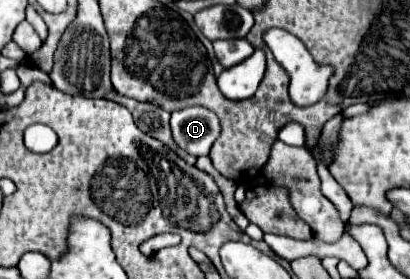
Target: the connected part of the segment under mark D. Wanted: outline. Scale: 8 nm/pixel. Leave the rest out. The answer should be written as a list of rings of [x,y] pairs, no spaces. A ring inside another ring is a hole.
[[[191,106],[171,114],[171,130],[175,142],[189,154],[203,156],[219,138],[221,126],[217,116],[205,106]]]

